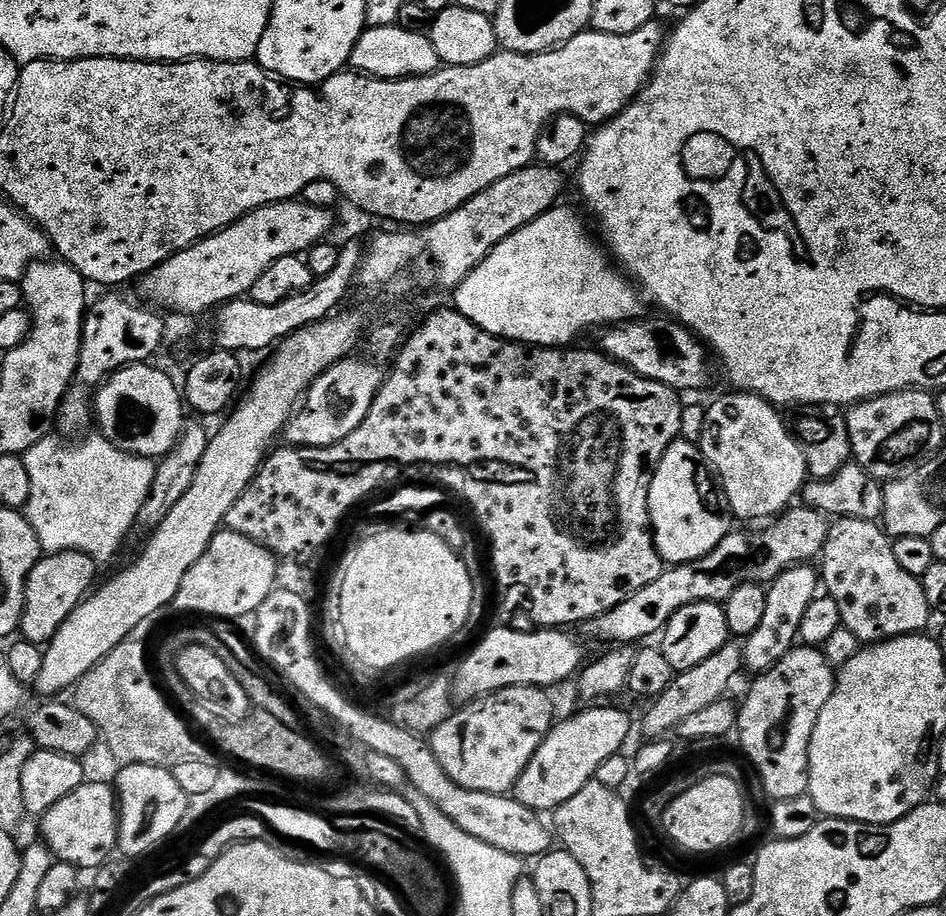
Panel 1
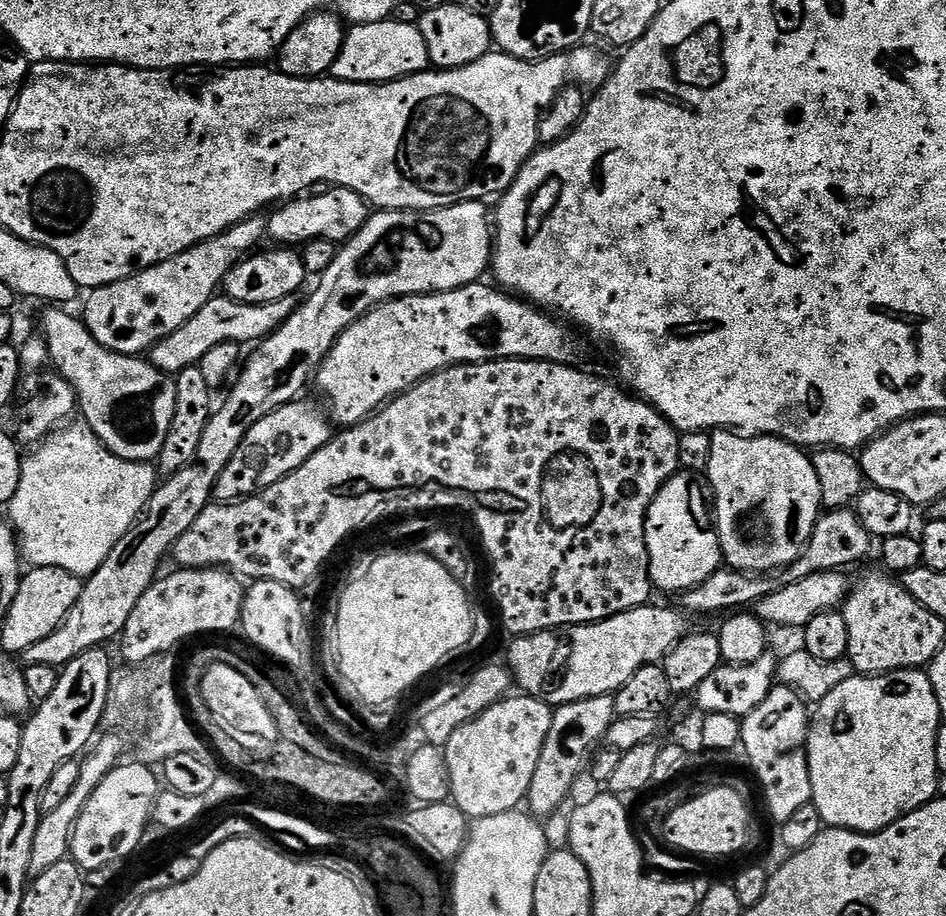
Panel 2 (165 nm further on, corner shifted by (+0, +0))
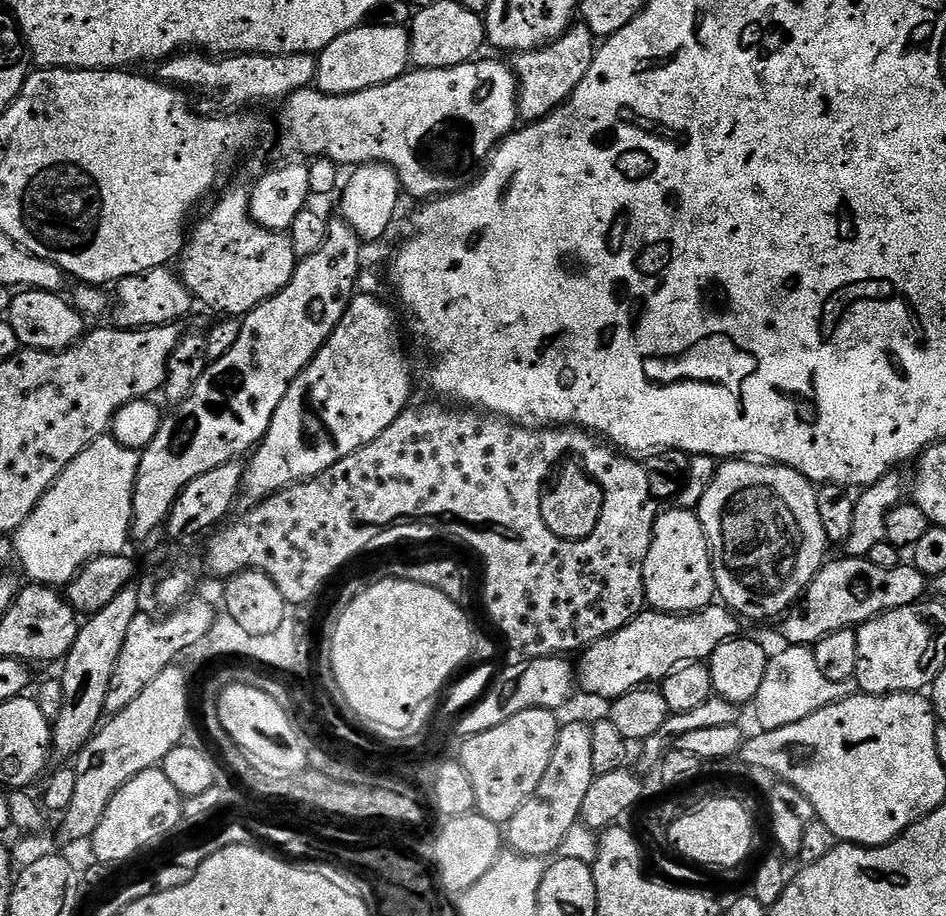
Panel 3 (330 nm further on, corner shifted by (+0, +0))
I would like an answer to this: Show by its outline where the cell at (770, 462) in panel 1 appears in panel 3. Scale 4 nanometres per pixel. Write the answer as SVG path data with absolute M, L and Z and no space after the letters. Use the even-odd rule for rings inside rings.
M728 458L717 467L716 477L702 498L698 515L712 549L712 569L719 599L723 607L732 609L737 617L745 621L783 617L808 591L808 584L824 567L830 545L826 530L822 530L816 489L817 485L811 480L785 464Z

